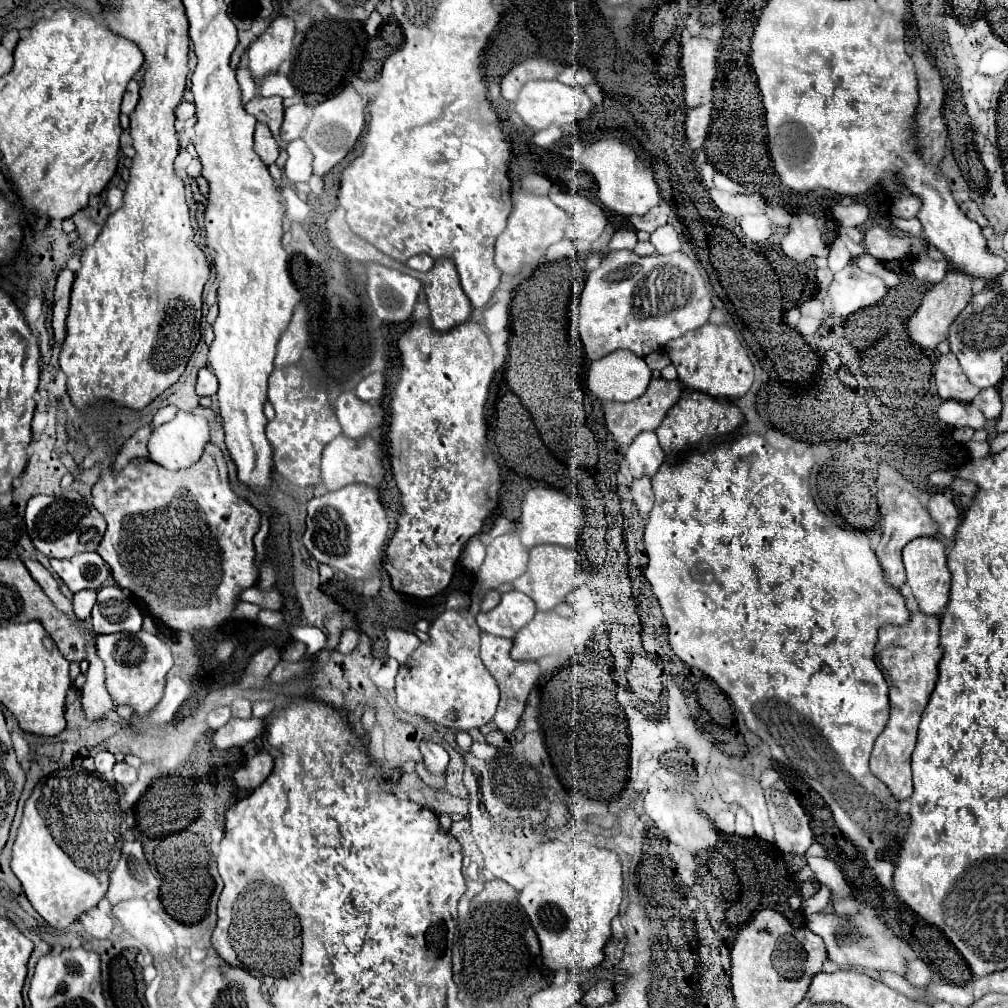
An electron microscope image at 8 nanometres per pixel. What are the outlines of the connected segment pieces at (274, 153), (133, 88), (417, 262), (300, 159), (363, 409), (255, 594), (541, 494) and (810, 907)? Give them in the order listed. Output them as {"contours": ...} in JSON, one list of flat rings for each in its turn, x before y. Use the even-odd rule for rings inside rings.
{"contours":[[[265,124,255,126,255,152,267,166,271,166,279,156,279,144]],[[129,80,127,90,123,94,123,102,121,102,121,112,131,114,137,106,137,100,139,100,139,84,135,80]],[[417,254,417,256,411,256,407,262,405,262,411,270,419,270,419,272,427,272,433,268,433,258,427,256,427,254]],[[297,138,287,146,289,152,289,160,285,164,285,174,291,182,309,182,311,178,311,162,313,162,313,154,307,148,305,140]],[[353,390,339,394,335,402,335,412,345,436,359,438,383,424,383,408,379,404,359,400]],[[252,586,241,594,241,600,253,602,253,604,268,610,281,611,283,608,282,596,276,588,263,592,257,586]],[[539,486,531,488,523,502,521,502,521,520,519,520,519,536,525,548,533,548,537,544,559,544,573,548,579,536,579,530,583,526,583,510,571,498,569,494,549,488,549,486]],[[820,884,820,890,813,897,802,901,800,911,805,915,828,910,830,904,830,891]]]}

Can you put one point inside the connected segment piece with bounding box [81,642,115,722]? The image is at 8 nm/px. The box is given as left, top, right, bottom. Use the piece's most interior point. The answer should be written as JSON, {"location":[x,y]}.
{"location":[95,700]}

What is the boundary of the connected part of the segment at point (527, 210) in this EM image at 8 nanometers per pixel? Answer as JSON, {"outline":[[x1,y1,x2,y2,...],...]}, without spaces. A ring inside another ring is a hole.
{"outline":[[531,192,513,194,513,212,505,230,495,240,495,264,509,276,533,272,541,264,545,250,565,236,565,226,567,214,547,196,535,196]]}

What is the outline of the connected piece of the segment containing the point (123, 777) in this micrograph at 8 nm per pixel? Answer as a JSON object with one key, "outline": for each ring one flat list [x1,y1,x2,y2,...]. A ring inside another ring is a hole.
{"outline":[[117,762,113,768,114,779,121,784,121,786,127,786,131,782,137,780,137,770,131,768,129,764,125,762]]}

